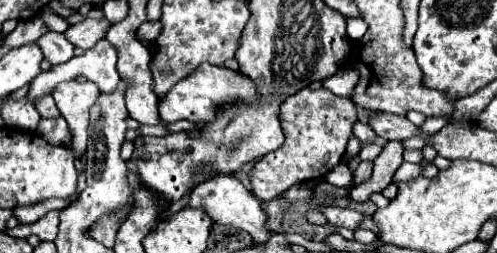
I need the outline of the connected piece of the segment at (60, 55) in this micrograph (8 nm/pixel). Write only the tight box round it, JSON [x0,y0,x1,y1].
[38,32,74,64]

